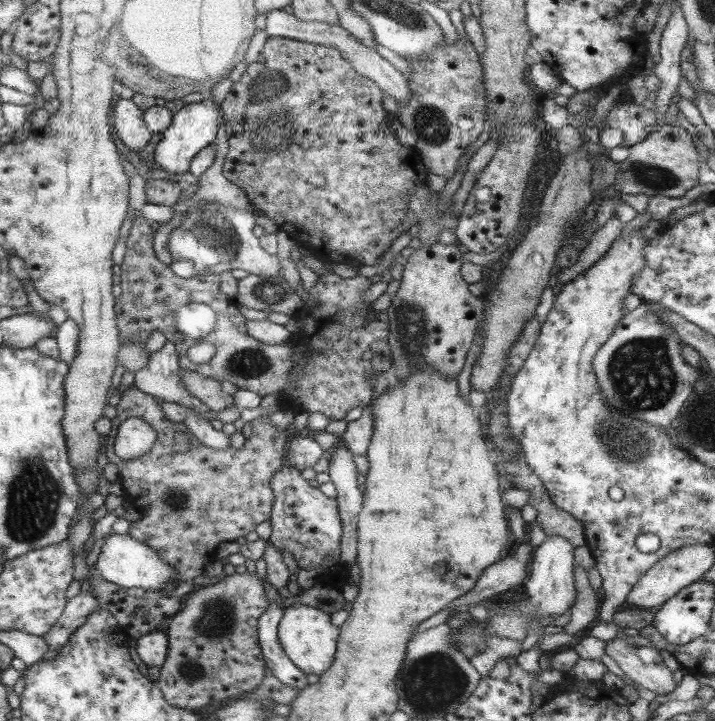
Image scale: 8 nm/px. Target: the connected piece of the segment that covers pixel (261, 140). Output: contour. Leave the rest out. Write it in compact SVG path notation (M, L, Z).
M270 36L268 37L265 45L263 46L263 50L261 50L261 55L255 62L251 62L251 64L247 64L245 72L241 75L241 78L237 80L237 82L233 82L231 86L231 90L227 92L225 98L220 103L220 111L225 118L225 133L227 134L227 142L228 142L228 151L224 156L224 161L222 164L222 175L224 178L231 182L231 184L235 184L237 188L243 190L245 197L249 201L251 208L258 210L267 218L270 218L274 223L278 226L279 230L283 230L283 232L291 235L291 238L296 242L300 243L309 254L313 255L317 260L320 260L322 263L334 262L339 264L346 264L351 268L359 268L361 266L373 265L375 264L375 258L385 250L385 248L389 248L389 244L391 244L391 240L395 240L399 234L403 234L407 232L409 226L412 224L419 225L418 232L418 240L420 241L421 247L431 246L438 242L438 232L441 230L449 229L452 230L456 227L458 219L453 219L451 215L449 215L449 205L451 204L451 200L446 204L446 208L444 210L443 215L437 215L436 202L439 200L439 195L441 192L433 192L429 189L426 181L426 175L428 174L427 167L424 164L421 164L422 159L418 152L413 152L414 147L401 146L397 140L395 140L395 134L393 134L393 130L391 130L391 118L385 114L385 110L381 108L381 98L383 98L383 94L381 94L381 90L371 82L371 80L367 78L363 78L351 68L351 65L347 64L341 56L339 56L339 52L337 50L333 50L333 48L329 48L327 46L321 46L319 44L309 44L307 42L298 42L297 40L293 40L292 38L283 38L280 36Z

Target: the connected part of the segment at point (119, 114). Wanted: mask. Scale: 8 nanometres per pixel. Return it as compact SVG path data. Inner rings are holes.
M119 99L113 106L113 129L122 145L133 152L140 152L152 137L151 132L145 128L143 112L131 99Z

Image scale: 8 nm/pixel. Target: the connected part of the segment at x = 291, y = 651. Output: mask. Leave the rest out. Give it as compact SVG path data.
M295 604L284 608L279 626L279 641L289 660L307 674L319 677L332 666L336 656L337 628L329 622L329 616L317 608Z

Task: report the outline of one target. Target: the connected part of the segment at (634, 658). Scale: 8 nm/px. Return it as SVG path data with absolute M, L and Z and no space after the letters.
M640 634L609 640L604 652L627 678L661 697L669 694L676 684L659 653L650 640Z

